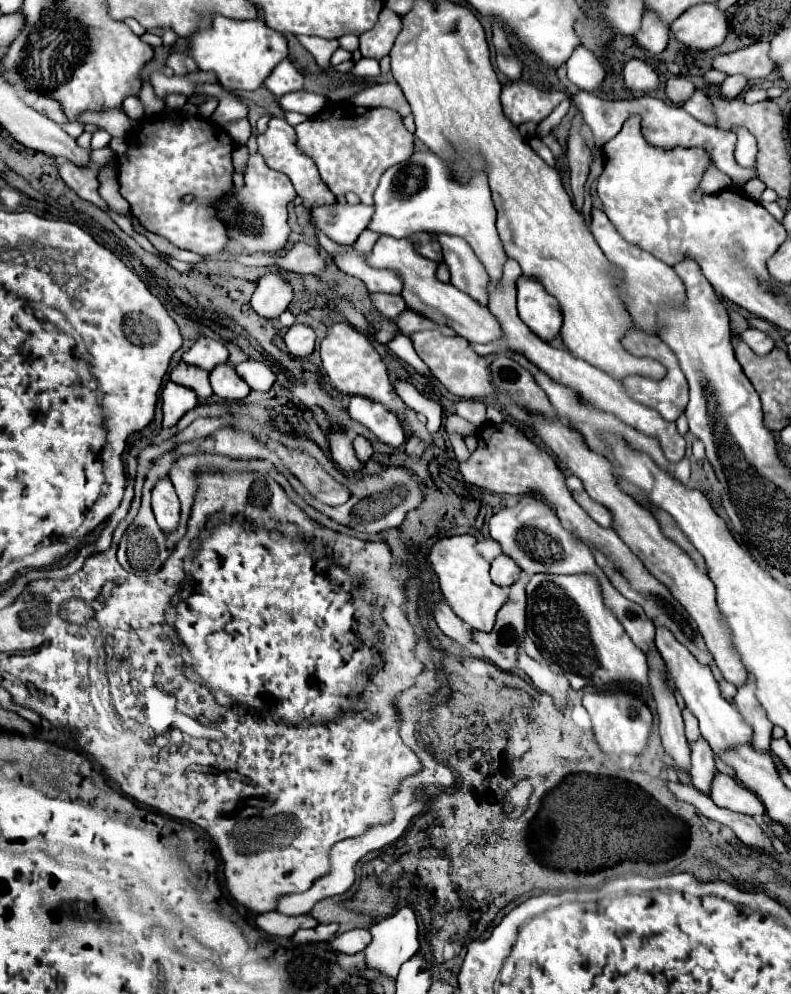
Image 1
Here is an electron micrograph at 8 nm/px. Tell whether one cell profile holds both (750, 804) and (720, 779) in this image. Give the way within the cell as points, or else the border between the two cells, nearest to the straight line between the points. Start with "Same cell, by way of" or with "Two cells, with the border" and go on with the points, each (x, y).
Same cell, by way of (733, 793)

